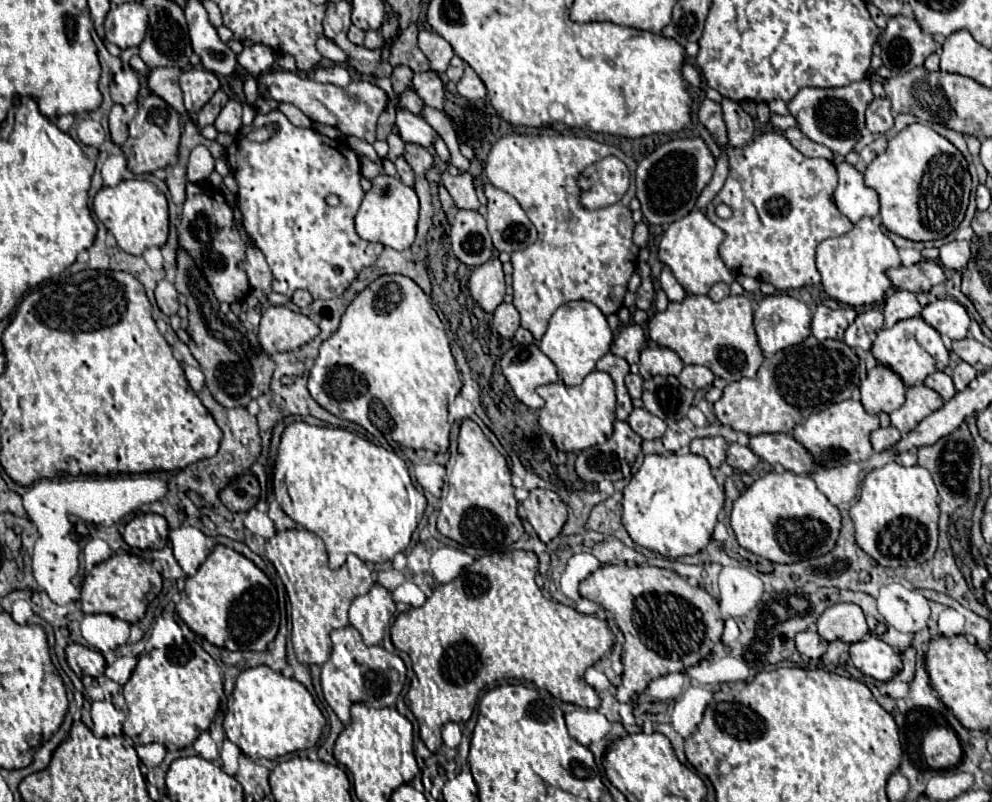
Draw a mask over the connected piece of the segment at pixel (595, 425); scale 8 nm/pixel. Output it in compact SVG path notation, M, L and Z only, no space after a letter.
M593 370L579 386L565 386L563 382L545 384L537 388L537 394L545 400L539 422L553 438L555 446L563 452L581 452L595 444L603 444L613 432L615 420L615 384L607 372Z

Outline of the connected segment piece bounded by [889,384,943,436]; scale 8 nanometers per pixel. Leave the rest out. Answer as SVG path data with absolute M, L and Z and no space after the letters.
M925 384L907 388L905 396L907 396L905 404L889 414L891 424L903 436L909 434L923 418L927 418L931 412L935 412L937 408L943 406L943 398L937 392L933 392L929 386L925 386Z

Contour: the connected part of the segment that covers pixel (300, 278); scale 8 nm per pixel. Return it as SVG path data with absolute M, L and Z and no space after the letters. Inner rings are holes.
M271 110L269 114L257 114L253 124L245 126L245 132L251 132L269 124L275 126L275 134L269 140L253 142L249 138L241 138L235 142L231 150L227 150L227 158L229 154L231 158L235 158L233 176L237 184L241 174L241 192L237 194L237 202L243 214L243 226L269 262L269 268L273 272L275 292L293 296L295 290L303 288L313 298L323 298L323 300L337 298L351 286L351 282L359 276L363 268L375 264L377 260L373 244L359 238L353 226L353 218L363 200L363 190L359 186L359 180L361 180L359 156L349 146L339 146L315 130L293 126L287 120L287 116L281 114L279 110ZM327 194L337 194L341 198L341 204L337 208L327 206L325 202Z

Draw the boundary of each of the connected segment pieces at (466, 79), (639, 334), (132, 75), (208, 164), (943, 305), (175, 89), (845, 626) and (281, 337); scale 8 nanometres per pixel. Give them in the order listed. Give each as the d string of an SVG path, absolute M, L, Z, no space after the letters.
M467 66L463 78L461 78L459 84L457 84L457 92L459 92L463 98L467 98L467 100L481 100L481 98L485 98L487 88L485 88L485 84L481 82L481 78L473 72L473 68Z
M629 324L629 326L623 326L619 336L613 340L611 352L615 356L625 358L629 364L635 364L635 362L639 362L639 354L643 350L643 344L645 344L643 328L639 324Z
M125 64L123 70L117 73L113 80L113 86L111 86L111 98L115 104L121 104L121 106L127 106L131 102L137 100L137 94L139 94L139 74L129 66Z
M197 146L193 148L191 156L189 156L189 164L187 164L187 180L193 184L201 184L209 178L209 174L213 172L213 156L205 146Z
M953 298L933 300L929 302L923 312L923 320L933 326L941 336L951 340L961 340L967 336L969 330L969 314L967 310Z
M155 68L149 74L149 88L153 94L161 96L169 106L173 106L183 118L187 118L187 110L183 106L183 92L179 88L179 68Z
M833 604L817 618L817 632L827 640L859 642L869 636L865 614L857 604Z
M287 306L265 308L259 324L259 342L267 354L295 350L311 342L317 334L317 324Z

